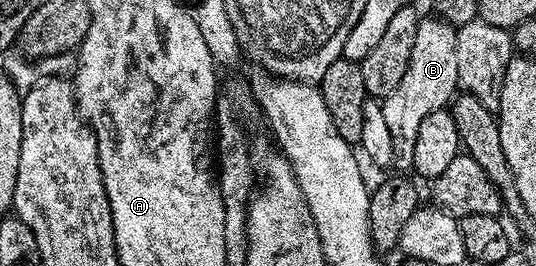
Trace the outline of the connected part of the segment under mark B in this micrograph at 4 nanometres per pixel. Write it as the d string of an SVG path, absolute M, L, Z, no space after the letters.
M425 17L420 18L408 68L405 69L400 84L382 100L386 128L389 129L392 141L391 158L394 165L399 166L396 168L411 167L413 148L417 145L417 129L421 127L421 121L429 112L440 110L444 105L450 104L451 94L459 87L455 32L456 28L450 27L442 20L433 17L429 20Z

